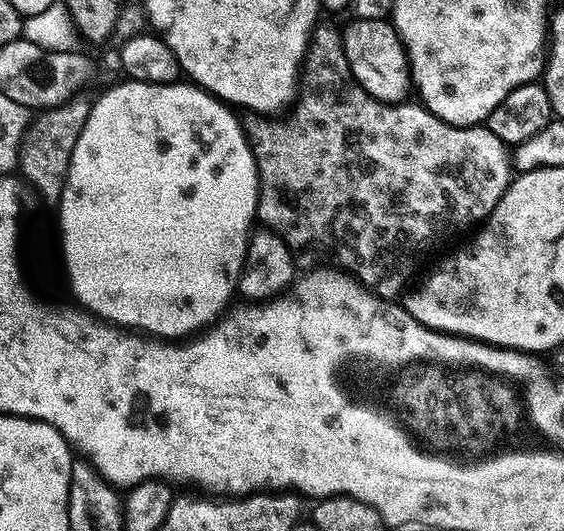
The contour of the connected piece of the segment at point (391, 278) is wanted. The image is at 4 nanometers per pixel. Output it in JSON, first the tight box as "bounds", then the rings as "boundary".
{"bounds":[256,25,512,300],"boundary":[[[315,25],[314,32],[310,35],[310,45],[306,48],[306,56],[302,60],[300,84],[306,87],[306,94],[298,90],[296,101],[292,106],[298,112],[298,130],[302,130],[302,134],[306,134],[306,130],[310,130],[310,134],[322,134],[322,130],[330,130],[330,138],[326,138],[326,142],[322,142],[322,174],[314,174],[314,170],[306,170],[306,174],[290,174],[290,170],[286,170],[286,174],[274,174],[274,190],[266,190],[266,182],[258,182],[256,218],[259,223],[262,222],[261,225],[265,229],[273,230],[291,251],[307,250],[310,254],[323,254],[326,258],[338,258],[337,265],[341,269],[347,272],[352,271],[363,285],[369,287],[379,297],[394,300],[407,289],[406,281],[413,276],[414,269],[421,264],[422,257],[433,246],[440,245],[445,238],[450,238],[453,234],[468,229],[469,226],[474,228],[486,221],[492,208],[496,208],[500,196],[504,196],[504,192],[510,186],[512,158],[508,153],[507,143],[501,142],[490,131],[489,125],[453,126],[440,120],[425,106],[421,104],[413,106],[410,100],[396,103],[379,102],[352,76],[342,43],[342,30],[339,27],[322,25]]]}

